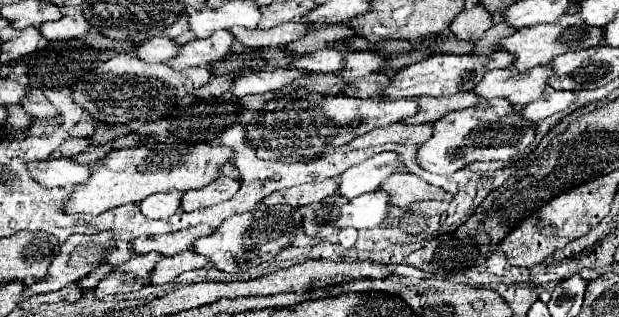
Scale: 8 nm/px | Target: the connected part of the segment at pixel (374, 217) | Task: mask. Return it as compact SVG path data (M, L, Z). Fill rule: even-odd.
M377 190L377 192L371 192L371 194L363 194L363 196L357 196L357 198L351 198L351 200L343 198L343 196L323 198L323 202L303 206L303 214L305 214L303 230L309 236L325 238L325 234L339 232L339 230L343 230L347 226L357 228L357 230L375 228L375 226L379 226L387 218L389 208L391 208L391 196L387 192L383 192L383 190Z

